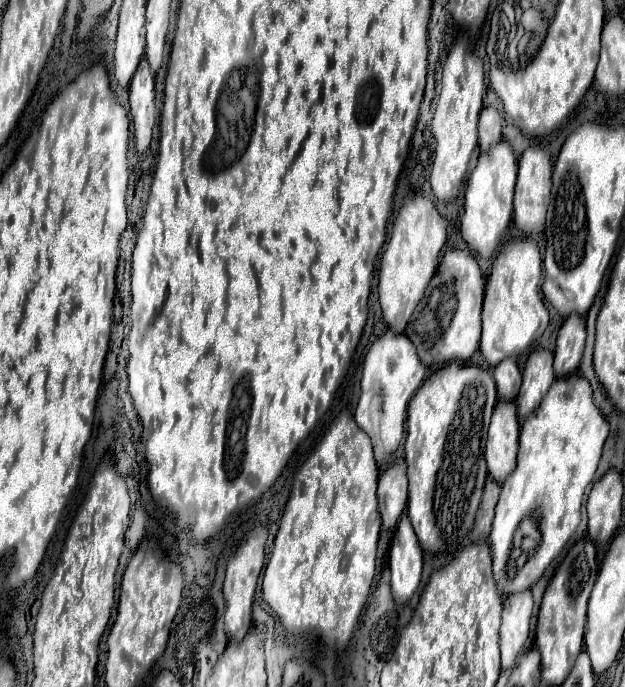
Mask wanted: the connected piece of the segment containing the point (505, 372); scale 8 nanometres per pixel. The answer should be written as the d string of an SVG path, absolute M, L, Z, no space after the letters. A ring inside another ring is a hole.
M503 360L493 372L497 384L499 400L515 400L517 390L521 386L521 370L515 360Z

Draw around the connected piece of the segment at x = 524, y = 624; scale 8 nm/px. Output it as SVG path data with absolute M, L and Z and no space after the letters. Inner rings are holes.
M517 592L515 596L505 598L503 624L501 624L501 666L503 670L515 666L515 660L529 636L531 610L533 610L531 592Z

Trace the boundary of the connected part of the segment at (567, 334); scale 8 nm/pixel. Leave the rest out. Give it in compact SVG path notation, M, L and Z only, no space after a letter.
M571 314L567 316L567 320L563 322L557 334L555 364L553 364L557 378L569 376L579 368L583 346L585 346L585 318Z

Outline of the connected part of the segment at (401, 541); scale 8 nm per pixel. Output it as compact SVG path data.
M405 512L391 540L389 570L391 570L393 598L399 604L405 604L417 590L421 580L421 570L423 570L423 552Z

